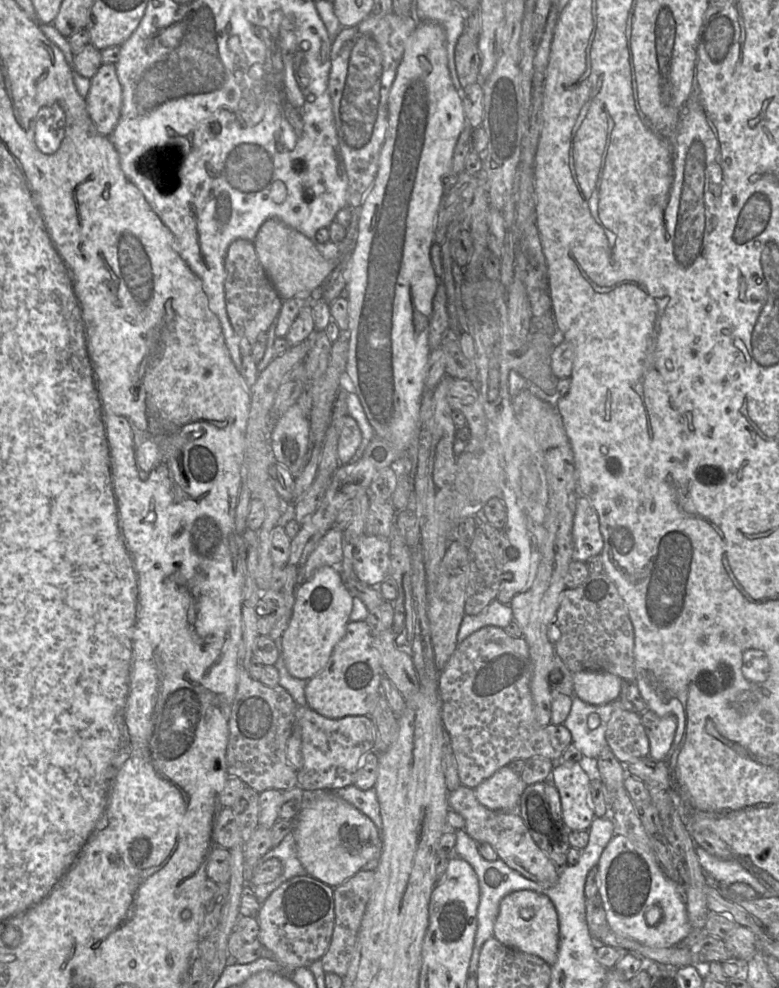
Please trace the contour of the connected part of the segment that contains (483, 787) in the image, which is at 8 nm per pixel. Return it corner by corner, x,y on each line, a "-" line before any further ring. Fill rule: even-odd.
507,766
473,789
475,798
485,808
495,812
516,812
524,787
520,776

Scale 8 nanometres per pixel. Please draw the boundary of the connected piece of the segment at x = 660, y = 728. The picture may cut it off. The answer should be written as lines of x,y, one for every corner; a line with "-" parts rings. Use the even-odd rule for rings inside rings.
646,710
640,714
640,719
649,739
649,757
667,762
677,728
676,717
659,717
654,712

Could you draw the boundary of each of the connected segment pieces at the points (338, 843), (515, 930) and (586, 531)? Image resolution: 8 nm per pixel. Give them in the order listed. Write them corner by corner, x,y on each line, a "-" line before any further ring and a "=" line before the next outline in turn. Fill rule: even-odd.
335,791
305,792
305,806
293,822
299,861
309,876
332,888
382,852
382,840
374,823
=
519,890
505,896
494,924
493,938
510,949
534,955
551,966
559,948
559,924
557,912
550,899
531,890
=
579,496
576,501
572,533
575,561
586,563
588,559
600,555
603,549
603,537
599,518
595,509
583,496

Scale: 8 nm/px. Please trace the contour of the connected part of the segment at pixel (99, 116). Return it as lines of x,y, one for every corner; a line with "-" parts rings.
102,63
91,78
85,100
96,131
102,136
112,136
120,119
123,103
122,86
115,65

